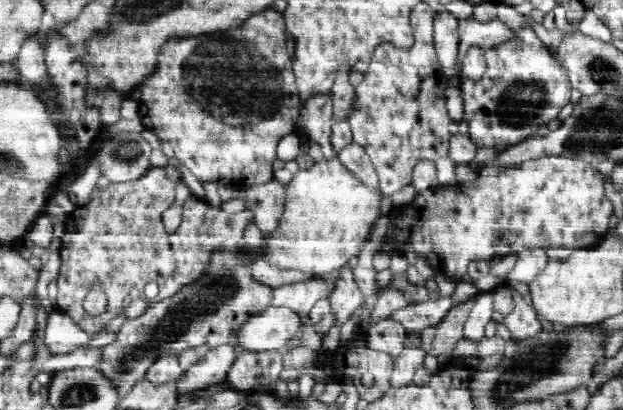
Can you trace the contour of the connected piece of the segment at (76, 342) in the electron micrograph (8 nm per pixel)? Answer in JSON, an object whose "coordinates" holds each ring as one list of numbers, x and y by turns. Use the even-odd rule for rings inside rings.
{"coordinates":[[55,310,49,319,44,339,52,353,69,353,82,346,89,346,97,337,84,329,73,317]]}

